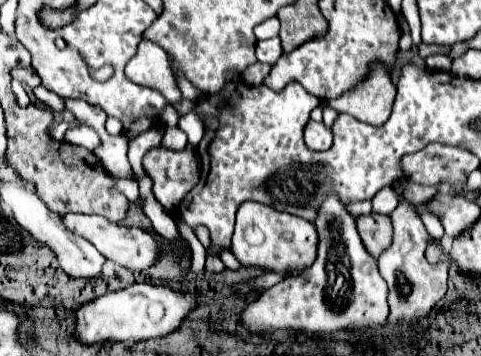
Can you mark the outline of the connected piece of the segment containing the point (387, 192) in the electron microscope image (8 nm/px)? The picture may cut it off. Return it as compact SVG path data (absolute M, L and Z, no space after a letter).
M384 186L376 192L376 196L372 198L372 211L376 214L392 214L394 208L398 206L398 198L394 194L394 190L390 186Z

